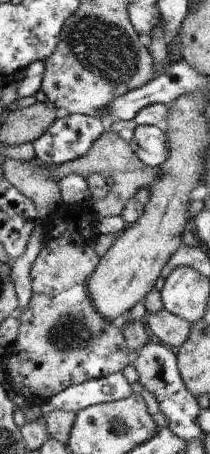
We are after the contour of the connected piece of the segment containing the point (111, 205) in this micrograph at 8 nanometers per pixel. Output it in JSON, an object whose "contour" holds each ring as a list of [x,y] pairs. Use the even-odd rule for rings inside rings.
{"contour":[[[109,128],[102,132],[102,135],[92,144],[92,147],[78,159],[66,161],[66,163],[52,163],[47,165],[48,178],[58,183],[67,176],[73,174],[87,178],[93,174],[102,173],[104,177],[112,177],[115,181],[113,187],[110,187],[110,193],[101,200],[93,200],[91,209],[94,211],[95,218],[105,218],[120,216],[123,212],[125,203],[134,197],[140,187],[148,189],[149,185],[159,176],[158,168],[151,168],[144,165],[136,157],[136,154],[130,149],[130,144],[125,141],[118,133]]]}

